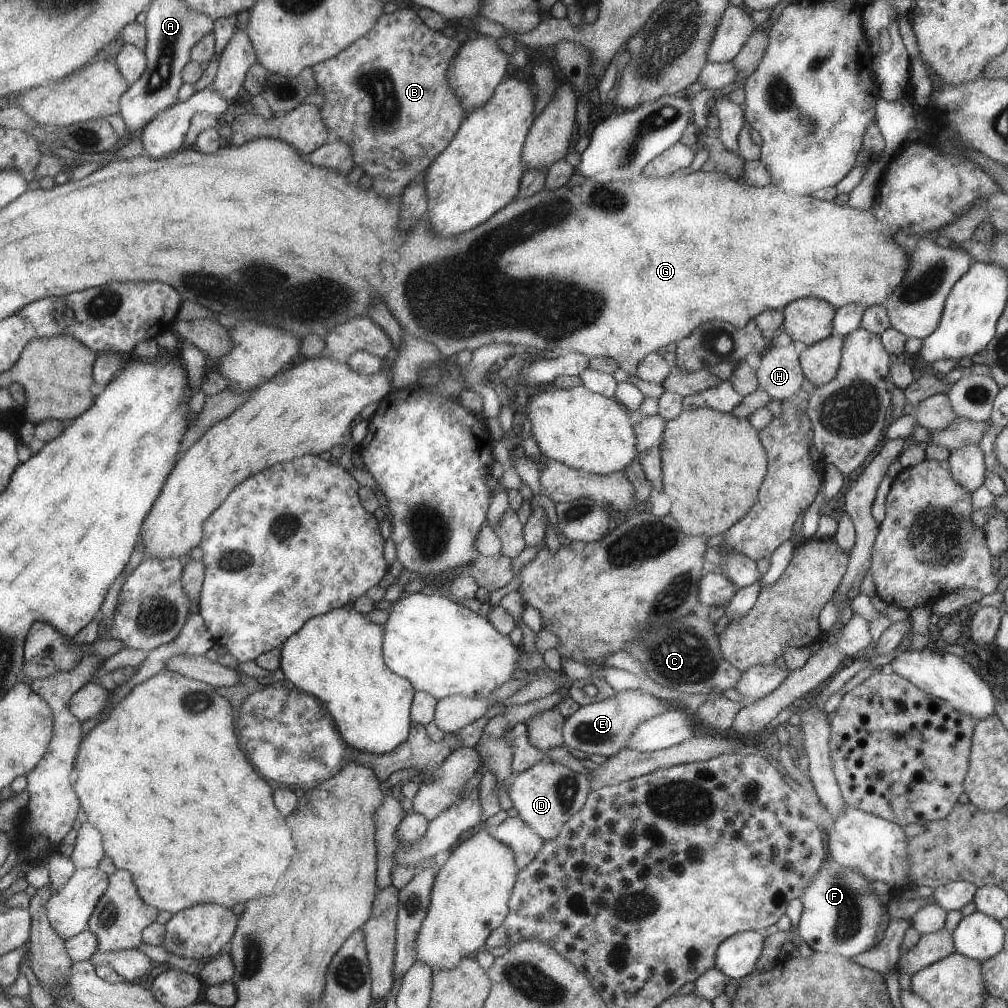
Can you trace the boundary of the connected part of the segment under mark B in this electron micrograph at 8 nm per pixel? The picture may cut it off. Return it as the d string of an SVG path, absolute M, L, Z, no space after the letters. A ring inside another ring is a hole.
M397 5L395 12L391 12L391 14L382 13L376 24L365 35L357 38L356 41L348 45L344 50L310 67L313 70L314 82L317 84L321 95L325 98L323 106L319 108L319 114L323 118L324 126L328 128L333 138L351 146L353 164L358 166L363 171L363 174L373 180L371 188L377 190L377 194L381 194L381 198L400 198L403 190L423 174L437 156L448 147L449 142L455 137L456 131L463 124L467 112L461 105L460 99L455 95L452 87L448 84L448 67L452 65L452 61L456 58L461 46L462 44L457 42L451 35L445 37L441 31L433 31L427 28L418 18L416 9L413 7L411 8L409 5ZM391 150L397 150L397 156L399 156L399 162L401 162L401 166L397 170L389 170L383 164L383 156Z

